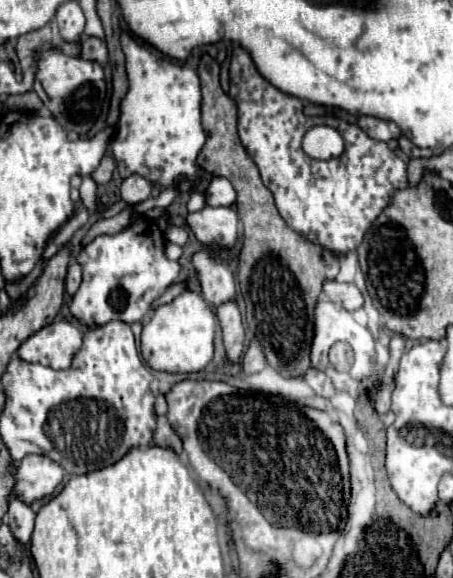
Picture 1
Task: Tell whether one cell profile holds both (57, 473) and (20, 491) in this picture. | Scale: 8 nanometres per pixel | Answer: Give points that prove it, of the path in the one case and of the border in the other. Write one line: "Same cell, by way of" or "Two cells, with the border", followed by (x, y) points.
Same cell, by way of (37, 490), (28, 488)

